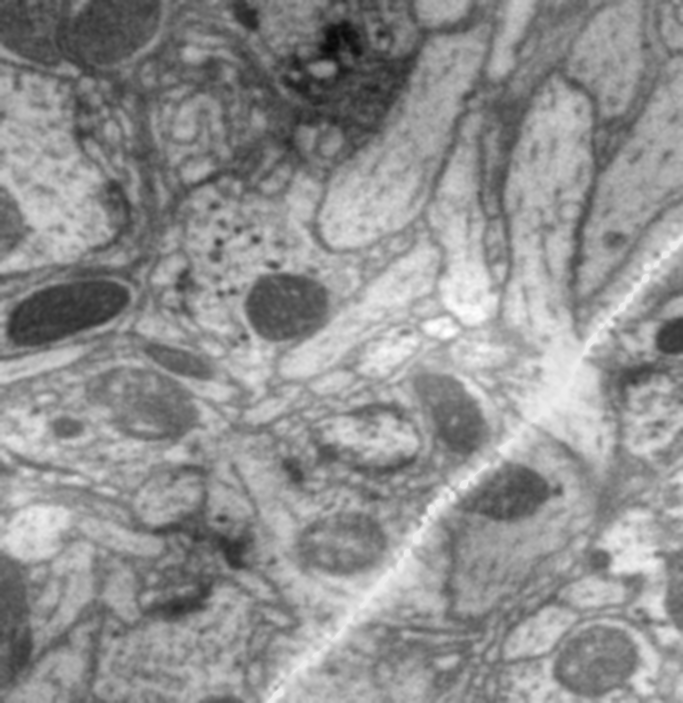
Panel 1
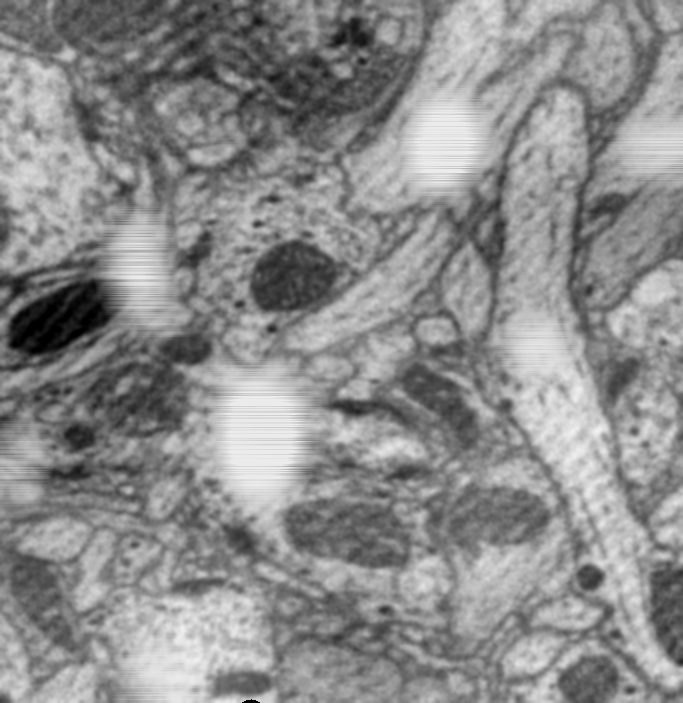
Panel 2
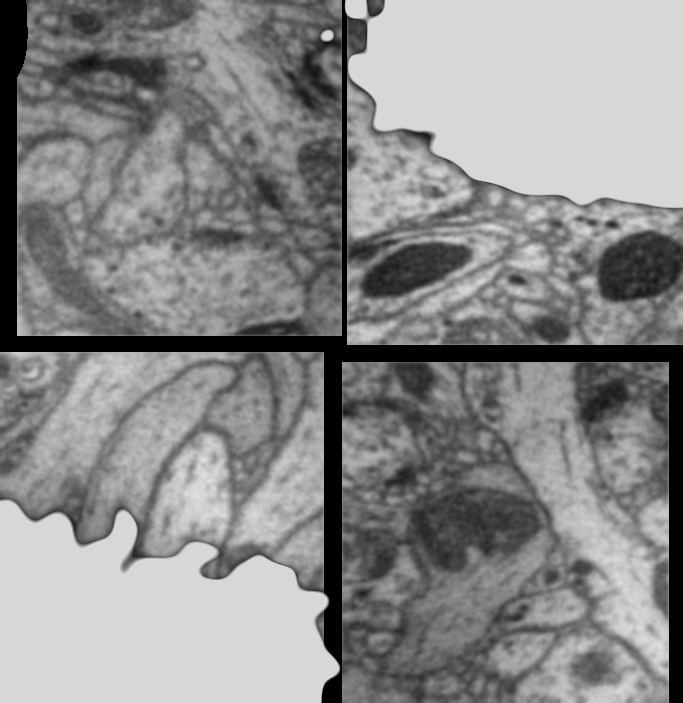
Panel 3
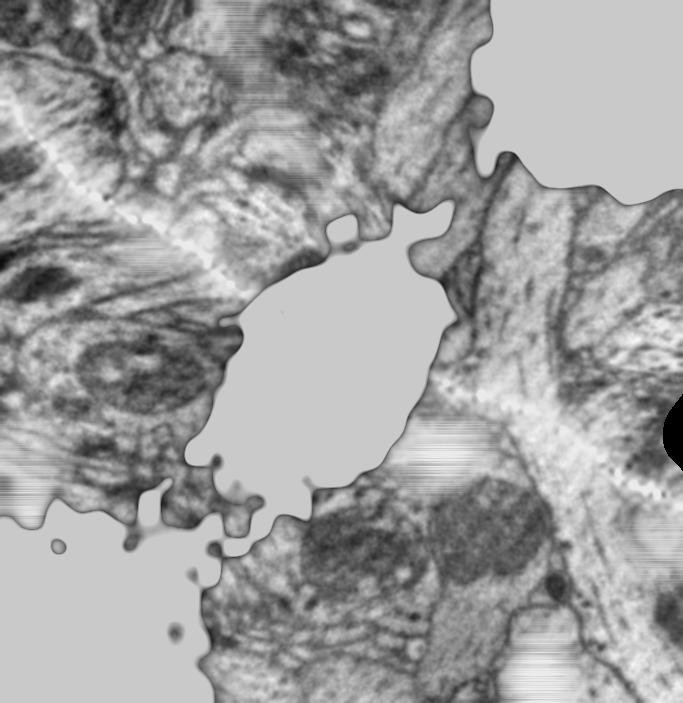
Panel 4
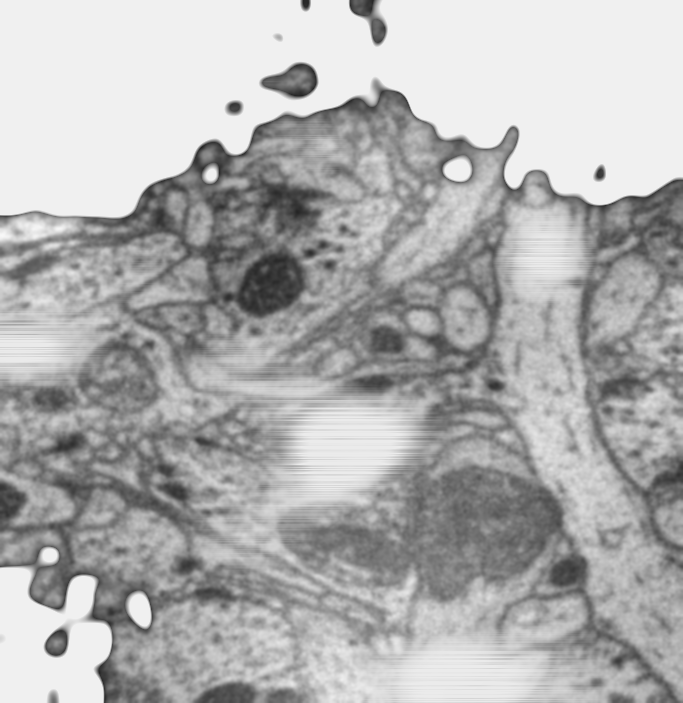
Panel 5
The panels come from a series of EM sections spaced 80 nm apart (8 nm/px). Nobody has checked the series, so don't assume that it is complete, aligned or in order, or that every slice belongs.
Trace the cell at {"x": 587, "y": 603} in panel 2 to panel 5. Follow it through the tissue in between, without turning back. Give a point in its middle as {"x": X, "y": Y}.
{"x": 540, "y": 621}

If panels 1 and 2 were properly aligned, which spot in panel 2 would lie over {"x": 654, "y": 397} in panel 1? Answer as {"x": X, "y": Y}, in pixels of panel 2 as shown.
{"x": 644, "y": 402}

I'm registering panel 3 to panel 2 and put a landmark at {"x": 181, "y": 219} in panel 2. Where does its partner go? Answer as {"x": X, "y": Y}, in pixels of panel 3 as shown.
{"x": 529, "y": 206}

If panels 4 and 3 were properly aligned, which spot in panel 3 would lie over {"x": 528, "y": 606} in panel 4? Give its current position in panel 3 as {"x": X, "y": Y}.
{"x": 519, "y": 596}

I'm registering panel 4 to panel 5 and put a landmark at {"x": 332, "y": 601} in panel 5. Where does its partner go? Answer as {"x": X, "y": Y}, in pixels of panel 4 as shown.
{"x": 344, "y": 633}

